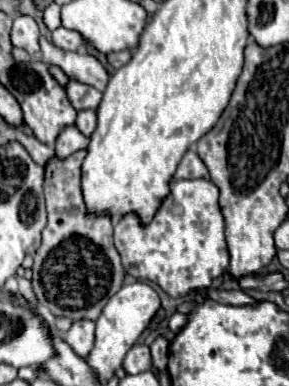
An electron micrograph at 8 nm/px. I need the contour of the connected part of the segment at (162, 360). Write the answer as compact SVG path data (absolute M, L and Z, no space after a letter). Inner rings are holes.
M159 335L151 345L151 357L153 357L153 367L155 369L165 369L167 367L167 347L169 347L169 341L167 337Z

